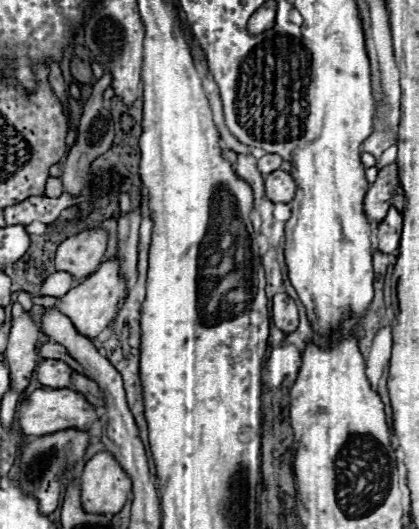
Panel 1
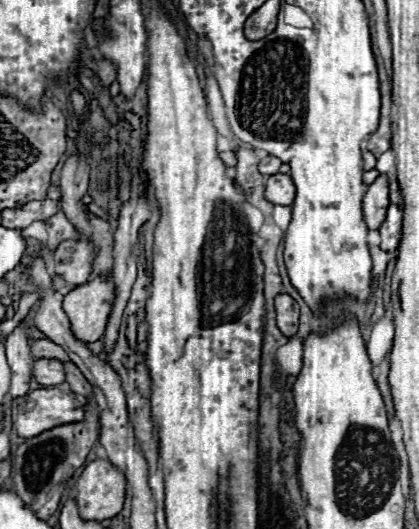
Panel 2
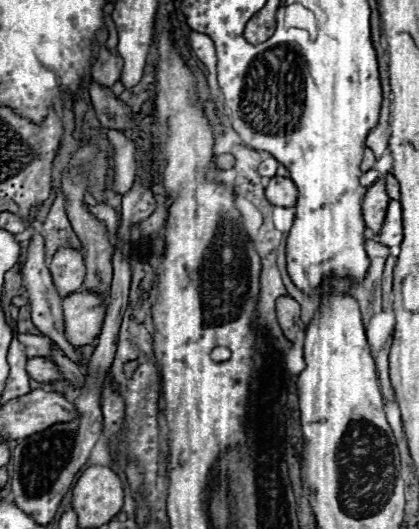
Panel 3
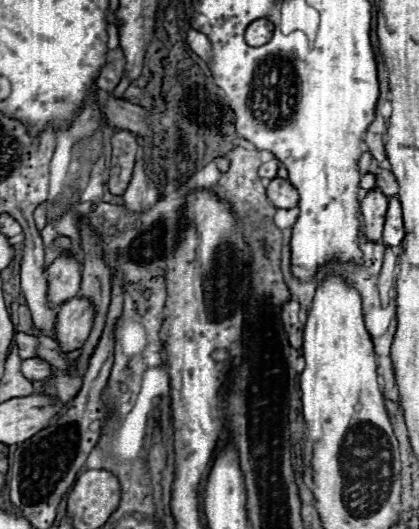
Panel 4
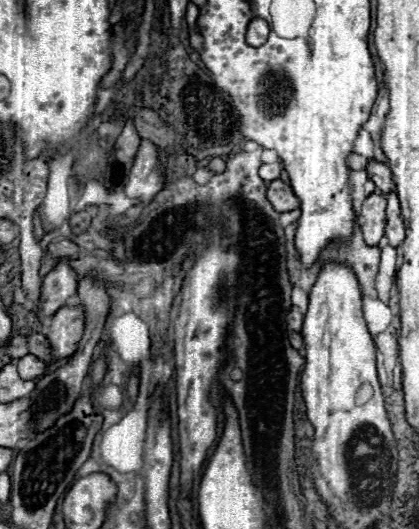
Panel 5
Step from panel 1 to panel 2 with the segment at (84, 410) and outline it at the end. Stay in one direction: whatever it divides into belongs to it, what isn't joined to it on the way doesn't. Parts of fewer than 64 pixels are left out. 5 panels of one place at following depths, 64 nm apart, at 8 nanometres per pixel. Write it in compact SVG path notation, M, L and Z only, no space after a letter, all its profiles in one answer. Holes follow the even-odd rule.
M34 390L12 400L12 428L20 438L38 436L54 426L80 422L84 418L82 404L60 390Z

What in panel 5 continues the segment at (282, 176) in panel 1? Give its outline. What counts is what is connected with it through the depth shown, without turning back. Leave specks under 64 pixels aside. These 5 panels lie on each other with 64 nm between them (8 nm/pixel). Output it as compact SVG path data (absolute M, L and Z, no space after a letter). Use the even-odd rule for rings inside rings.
M272 180L268 186L268 200L272 202L276 212L290 212L300 206L300 200L294 196L290 184L284 184L282 180Z

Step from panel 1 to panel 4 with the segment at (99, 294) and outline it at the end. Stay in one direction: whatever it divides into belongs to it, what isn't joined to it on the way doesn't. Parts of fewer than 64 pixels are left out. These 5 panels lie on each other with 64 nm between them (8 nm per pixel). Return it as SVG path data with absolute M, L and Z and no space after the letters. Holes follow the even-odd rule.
M72 298L64 302L56 316L54 340L62 352L72 352L82 348L82 342L88 338L94 320L94 306L86 298Z

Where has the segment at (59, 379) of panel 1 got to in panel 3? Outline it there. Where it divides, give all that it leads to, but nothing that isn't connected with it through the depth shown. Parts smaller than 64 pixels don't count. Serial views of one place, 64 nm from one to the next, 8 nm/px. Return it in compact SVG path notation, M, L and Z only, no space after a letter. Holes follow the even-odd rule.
M30 358L26 362L26 372L36 382L54 382L62 378L58 366L48 358Z

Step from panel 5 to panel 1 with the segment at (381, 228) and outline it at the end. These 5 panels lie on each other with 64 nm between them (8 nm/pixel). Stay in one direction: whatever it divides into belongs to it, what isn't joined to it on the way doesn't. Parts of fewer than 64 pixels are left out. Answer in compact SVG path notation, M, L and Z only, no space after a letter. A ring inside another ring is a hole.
M390 164L390 166L382 168L378 172L376 182L366 192L364 212L366 212L370 222L382 222L384 220L384 216L386 216L386 212L390 208L390 198L392 198L392 192L394 192L392 180L396 178L396 172L398 172L396 164Z

